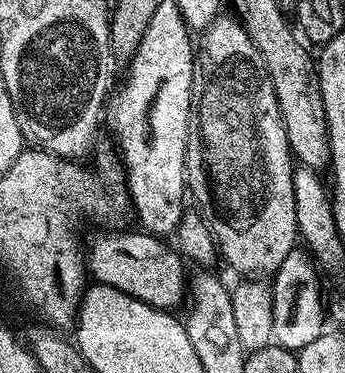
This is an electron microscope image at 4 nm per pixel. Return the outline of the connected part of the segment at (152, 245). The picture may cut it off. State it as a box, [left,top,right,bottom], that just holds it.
[85,231,189,311]

